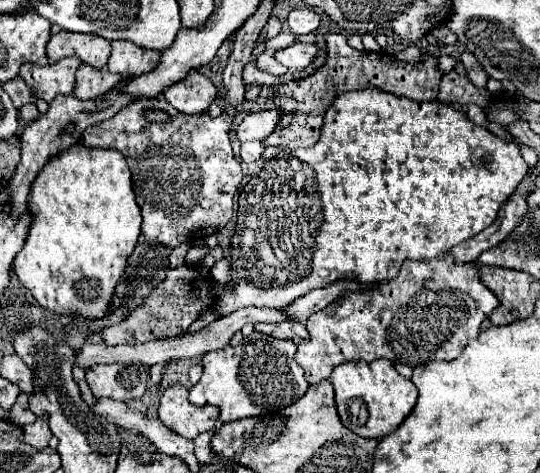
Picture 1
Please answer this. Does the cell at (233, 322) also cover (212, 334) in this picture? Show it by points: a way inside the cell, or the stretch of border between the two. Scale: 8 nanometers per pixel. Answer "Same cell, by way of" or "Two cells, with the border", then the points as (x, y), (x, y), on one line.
Same cell, by way of (222, 324)

